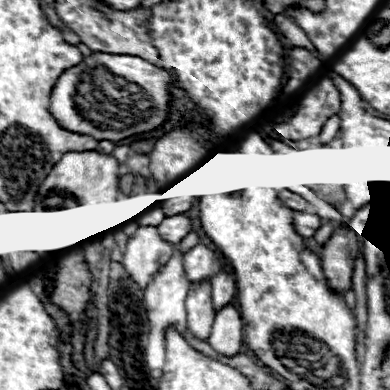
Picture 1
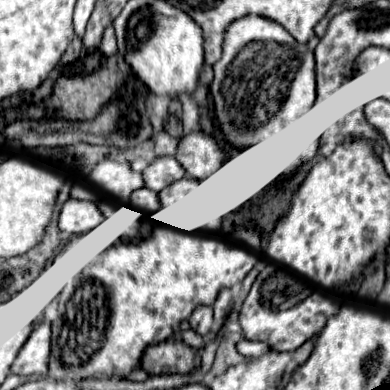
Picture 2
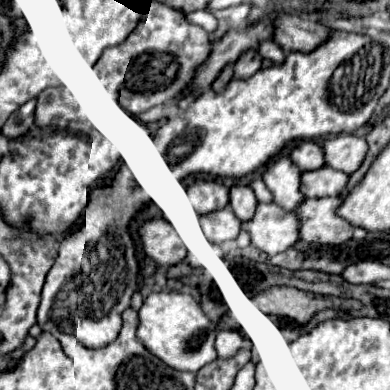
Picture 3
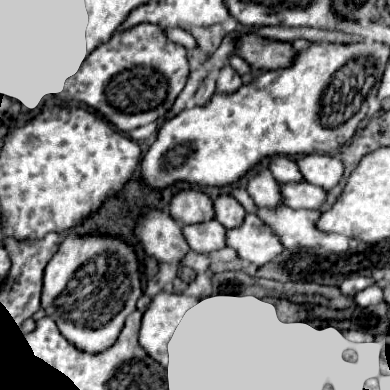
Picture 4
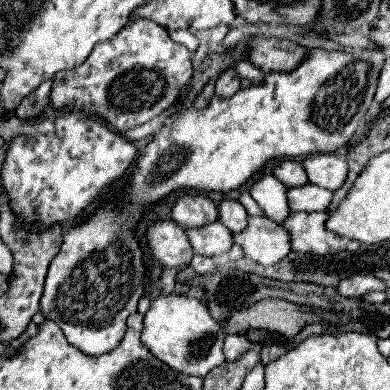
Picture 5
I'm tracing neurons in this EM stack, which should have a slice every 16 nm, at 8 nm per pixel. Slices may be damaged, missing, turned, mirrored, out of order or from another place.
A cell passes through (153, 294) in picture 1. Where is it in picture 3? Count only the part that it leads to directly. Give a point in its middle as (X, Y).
(318, 223)

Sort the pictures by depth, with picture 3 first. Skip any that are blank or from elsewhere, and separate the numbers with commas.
3, 5, 2, 4, 1

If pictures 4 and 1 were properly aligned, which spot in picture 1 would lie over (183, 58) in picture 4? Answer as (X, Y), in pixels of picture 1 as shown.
(308, 134)

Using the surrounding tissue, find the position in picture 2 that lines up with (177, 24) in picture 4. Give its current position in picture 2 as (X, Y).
(259, 360)

